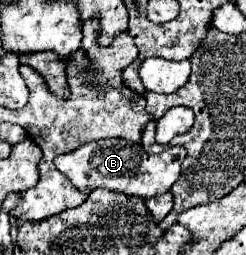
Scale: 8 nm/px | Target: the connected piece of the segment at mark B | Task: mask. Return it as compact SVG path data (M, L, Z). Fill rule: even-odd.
M100 139L82 145L66 155L58 155L54 165L60 173L64 173L78 189L92 191L96 187L104 187L110 191L122 191L126 195L138 195L144 199L162 195L170 191L170 187L180 177L180 165L184 161L184 147L168 147L158 155L148 155L138 143L130 143L124 139Z

